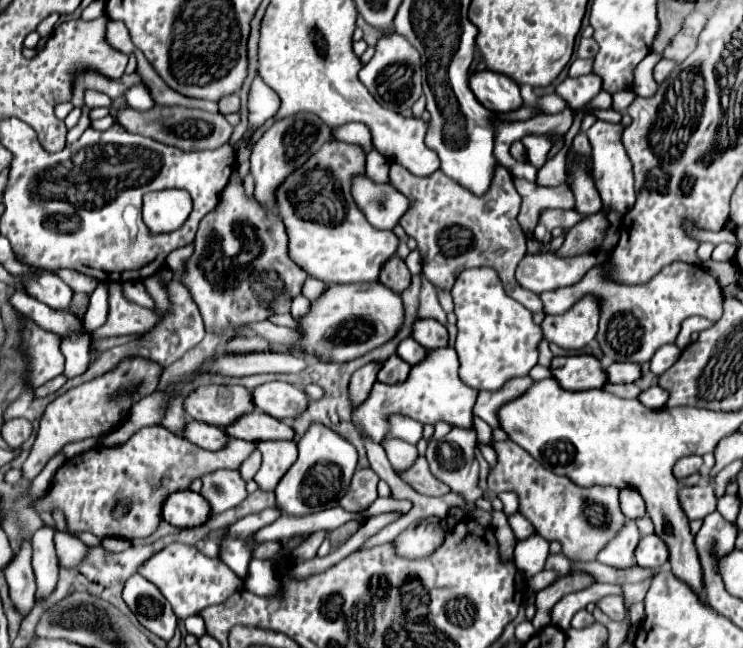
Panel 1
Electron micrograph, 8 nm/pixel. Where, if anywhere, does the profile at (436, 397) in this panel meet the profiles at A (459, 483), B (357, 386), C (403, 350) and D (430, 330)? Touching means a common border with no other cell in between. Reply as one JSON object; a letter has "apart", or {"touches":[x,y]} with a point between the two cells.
{"A":{"touches":[462,427]},"B":{"touches":[367,399]},"C":{"touches":[420,360]},"D":{"touches":[437,348]}}

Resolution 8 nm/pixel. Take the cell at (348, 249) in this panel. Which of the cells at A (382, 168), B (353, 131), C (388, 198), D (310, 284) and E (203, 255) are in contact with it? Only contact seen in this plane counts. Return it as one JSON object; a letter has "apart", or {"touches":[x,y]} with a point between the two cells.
{"A":{"touches":[365,163]},"B":{"touches":[350,143]},"C":{"touches":[359,207]},"D":{"touches":[318,279]},"E":{"touches":[289,257]}}

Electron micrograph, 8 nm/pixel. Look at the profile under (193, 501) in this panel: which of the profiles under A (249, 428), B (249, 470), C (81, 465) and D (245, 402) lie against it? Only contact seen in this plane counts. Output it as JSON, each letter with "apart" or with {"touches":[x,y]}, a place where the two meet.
{"A":"apart","B":"apart","C":{"touches":[166,496]},"D":"apart"}

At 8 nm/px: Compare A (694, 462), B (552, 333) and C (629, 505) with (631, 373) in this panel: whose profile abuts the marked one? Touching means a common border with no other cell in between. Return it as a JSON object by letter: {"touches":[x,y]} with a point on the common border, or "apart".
{"A":"apart","B":"apart","C":"apart"}

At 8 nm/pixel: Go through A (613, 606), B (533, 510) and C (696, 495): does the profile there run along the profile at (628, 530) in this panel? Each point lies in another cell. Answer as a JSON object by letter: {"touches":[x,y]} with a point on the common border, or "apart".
{"A":"apart","B":{"touches":[611,539]},"C":"apart"}

